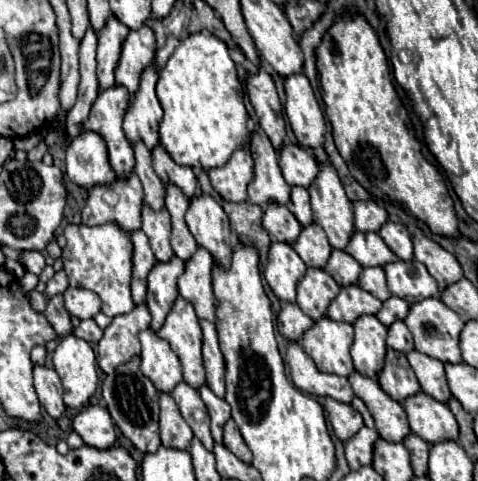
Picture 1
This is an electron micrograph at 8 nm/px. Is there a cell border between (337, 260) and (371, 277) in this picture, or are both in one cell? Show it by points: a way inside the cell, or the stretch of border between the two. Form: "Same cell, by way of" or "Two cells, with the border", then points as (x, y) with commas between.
Two cells, with the border (357, 285), (357, 281), (359, 281), (360, 279), (363, 267)

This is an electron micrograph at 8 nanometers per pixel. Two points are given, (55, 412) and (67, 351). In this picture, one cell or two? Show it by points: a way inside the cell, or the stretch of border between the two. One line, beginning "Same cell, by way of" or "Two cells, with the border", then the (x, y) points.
Two cells, with the border (53, 367), (54, 370), (56, 370), (56, 372), (58, 373), (58, 376), (60, 377), (64, 389), (63, 401), (67, 408)

